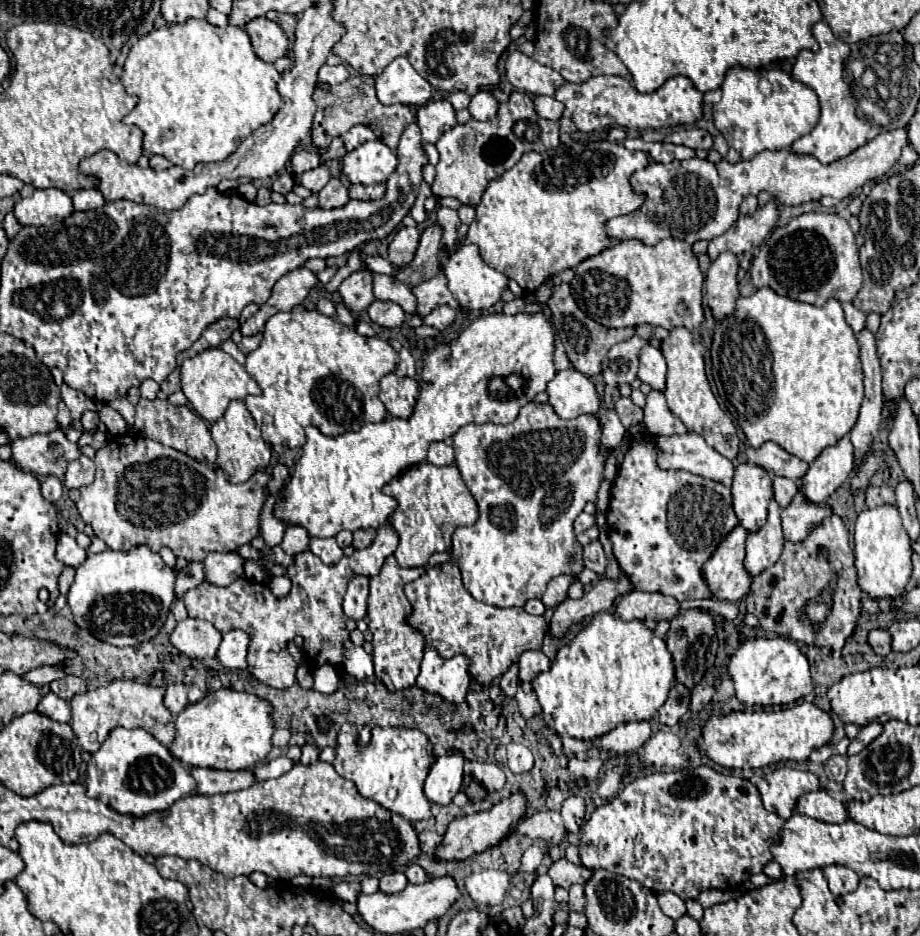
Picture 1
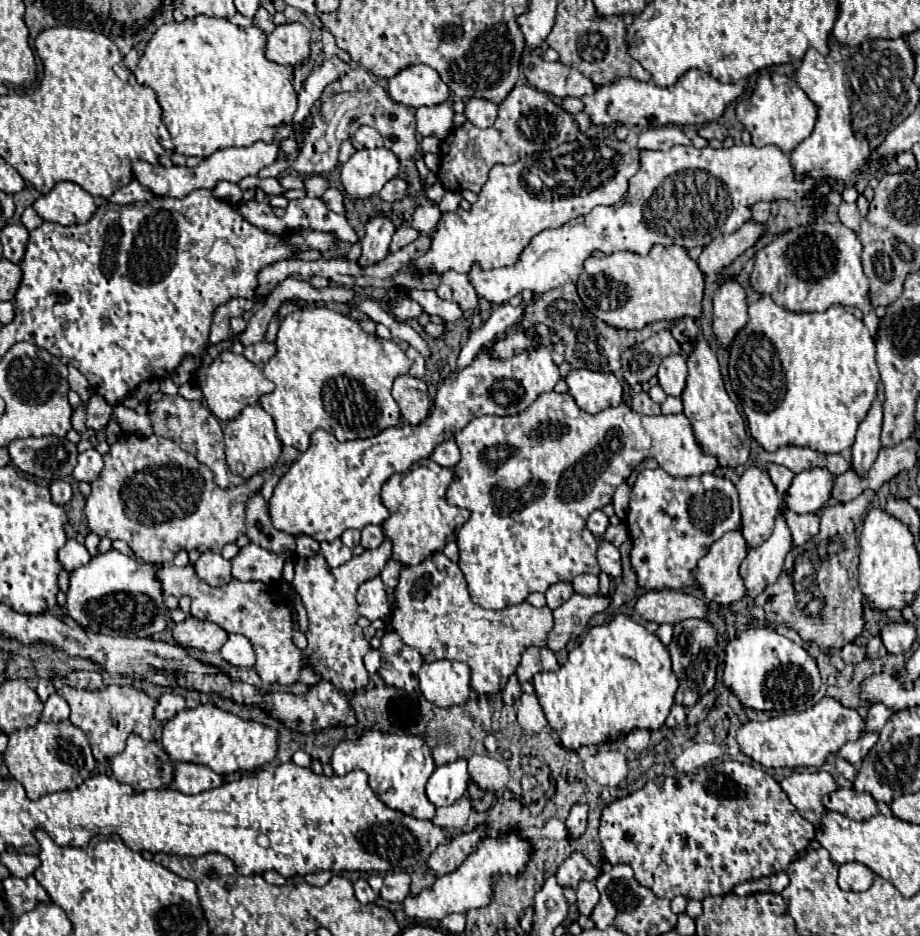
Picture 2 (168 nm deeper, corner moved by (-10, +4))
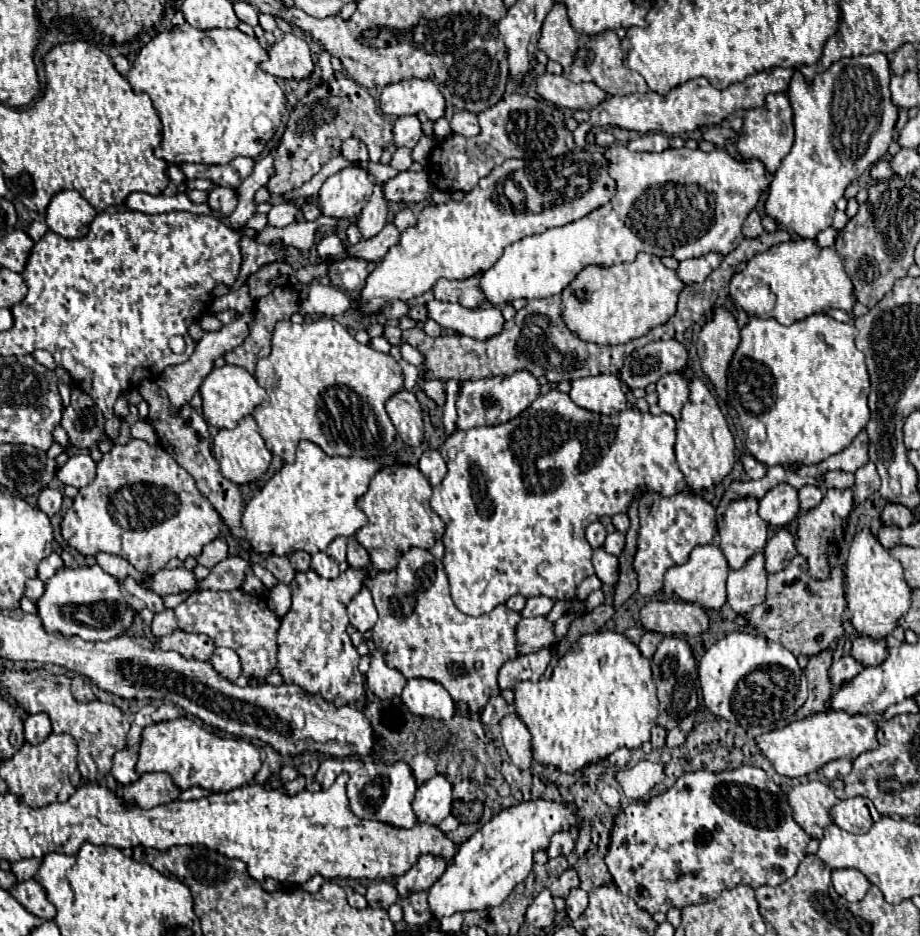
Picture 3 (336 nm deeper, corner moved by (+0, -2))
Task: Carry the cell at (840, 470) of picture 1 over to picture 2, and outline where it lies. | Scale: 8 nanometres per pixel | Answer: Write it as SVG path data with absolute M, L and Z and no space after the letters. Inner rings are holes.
M809 468L793 478L789 494L785 498L785 506L793 512L817 512L831 498L831 488L835 484L835 476L827 472L827 468Z

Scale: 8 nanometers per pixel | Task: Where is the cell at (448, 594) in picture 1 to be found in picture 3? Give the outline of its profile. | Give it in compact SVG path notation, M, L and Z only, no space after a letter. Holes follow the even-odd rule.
M409 548L401 556L397 568L389 572L377 572L373 578L365 580L365 586L369 588L379 612L379 622L371 630L373 642L377 650L381 650L389 668L399 670L405 678L429 678L445 686L455 706L467 706L471 714L479 712L485 702L493 698L493 694L501 692L497 686L497 672L507 660L517 658L515 626L521 620L519 612L513 612L503 604L477 618L459 612L449 594L449 582L443 562L423 548Z

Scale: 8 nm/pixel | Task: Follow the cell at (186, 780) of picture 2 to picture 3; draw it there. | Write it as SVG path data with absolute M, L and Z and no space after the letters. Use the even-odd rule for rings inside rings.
M141 774L137 782L123 786L121 798L125 798L125 802L137 802L141 808L153 808L173 802L179 792L169 774Z

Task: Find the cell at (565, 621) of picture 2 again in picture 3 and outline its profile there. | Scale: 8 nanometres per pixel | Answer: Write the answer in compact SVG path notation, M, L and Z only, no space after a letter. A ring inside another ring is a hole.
M545 616L537 618L523 618L517 624L517 650L519 654L531 654L541 648L547 648L555 644L553 634L553 622L549 622Z

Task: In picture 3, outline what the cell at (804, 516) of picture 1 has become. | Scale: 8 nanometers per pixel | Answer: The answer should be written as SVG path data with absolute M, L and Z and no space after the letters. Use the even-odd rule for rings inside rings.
M781 528L773 534L773 538L765 546L765 570L767 570L767 574L775 574L779 570L785 570L787 564L791 562L791 558L797 556L793 542L795 542L795 536L791 532L787 532L785 528Z

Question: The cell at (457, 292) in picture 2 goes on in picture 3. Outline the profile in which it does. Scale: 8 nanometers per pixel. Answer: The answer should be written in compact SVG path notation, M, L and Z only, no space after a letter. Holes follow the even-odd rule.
M477 274L473 278L465 278L465 280L441 278L435 284L433 294L441 302L457 302L465 308L475 308L485 302L485 294L479 286L479 278L481 278L481 274Z

